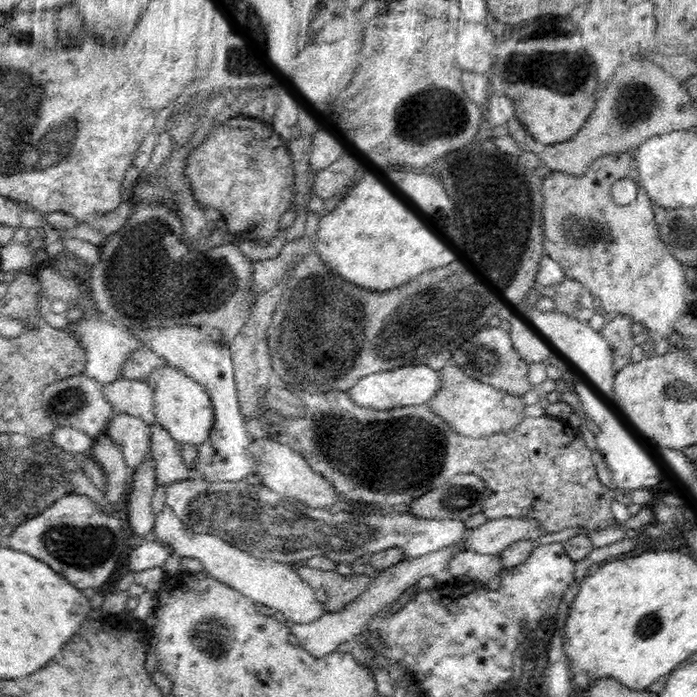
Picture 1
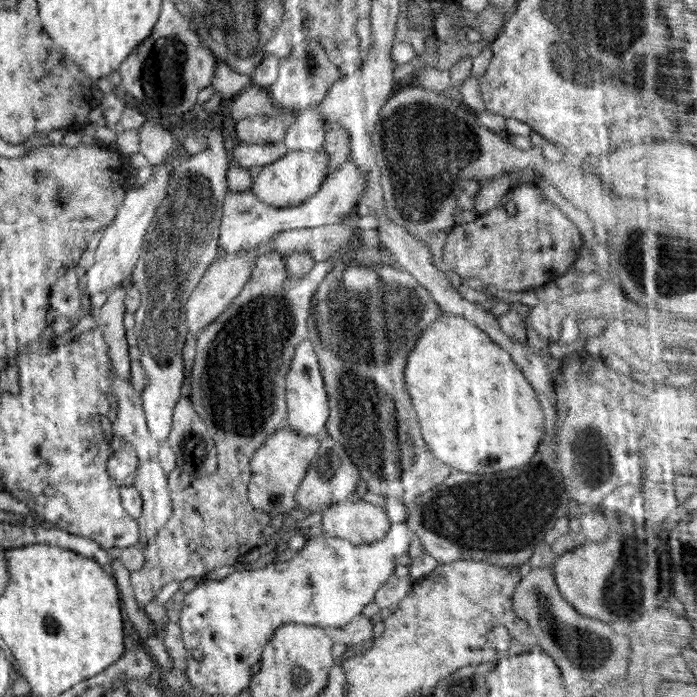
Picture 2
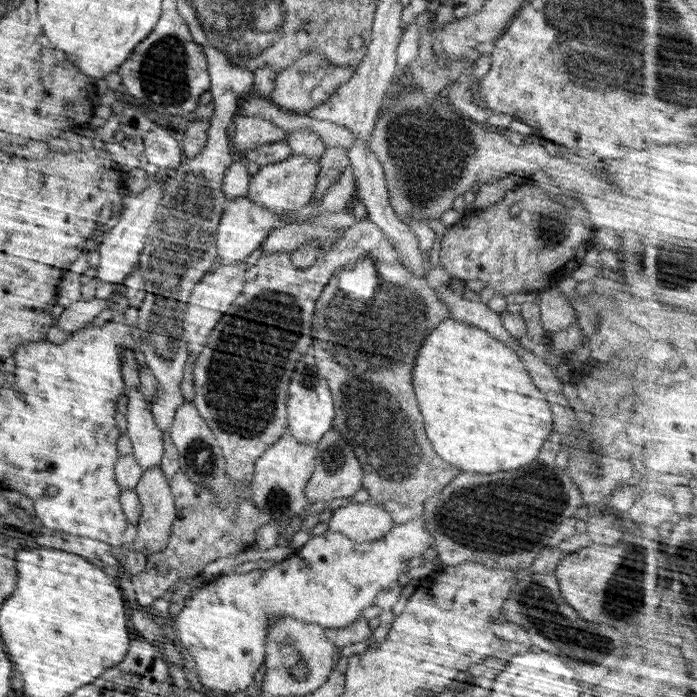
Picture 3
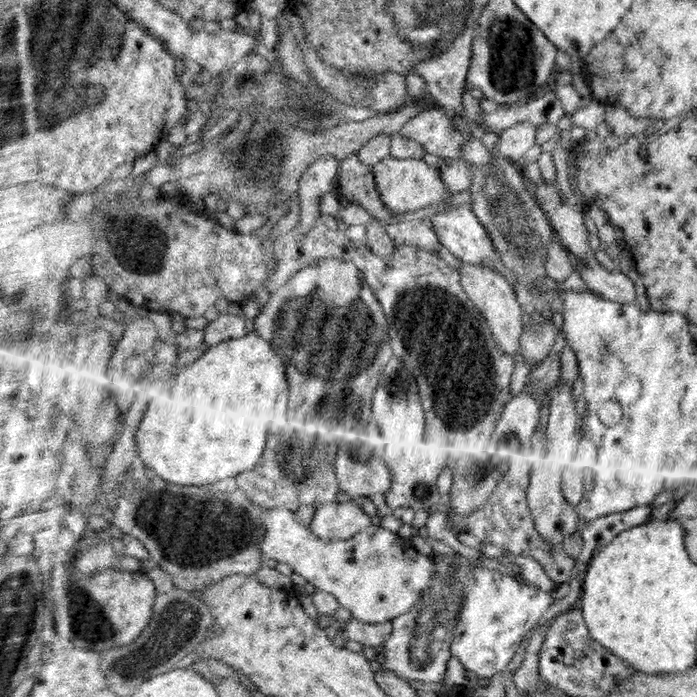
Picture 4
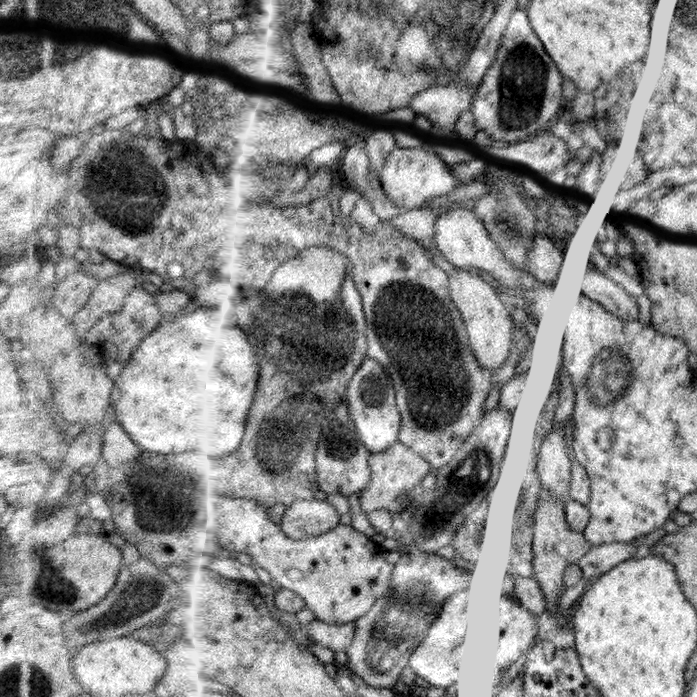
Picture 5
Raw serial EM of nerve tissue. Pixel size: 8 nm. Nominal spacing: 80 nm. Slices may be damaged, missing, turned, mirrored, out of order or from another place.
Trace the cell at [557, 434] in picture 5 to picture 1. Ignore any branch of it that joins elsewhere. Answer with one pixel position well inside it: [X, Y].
[321, 638]

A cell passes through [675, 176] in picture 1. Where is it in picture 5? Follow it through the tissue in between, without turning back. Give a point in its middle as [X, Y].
[122, 666]

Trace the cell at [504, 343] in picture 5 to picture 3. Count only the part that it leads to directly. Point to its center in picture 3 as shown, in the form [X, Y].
[213, 294]

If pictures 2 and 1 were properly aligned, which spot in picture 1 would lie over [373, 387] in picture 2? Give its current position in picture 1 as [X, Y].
[396, 313]

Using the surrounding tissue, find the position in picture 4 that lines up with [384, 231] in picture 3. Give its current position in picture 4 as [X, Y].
[309, 237]

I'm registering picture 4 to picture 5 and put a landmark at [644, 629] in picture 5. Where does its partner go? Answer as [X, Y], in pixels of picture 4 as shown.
[652, 598]

